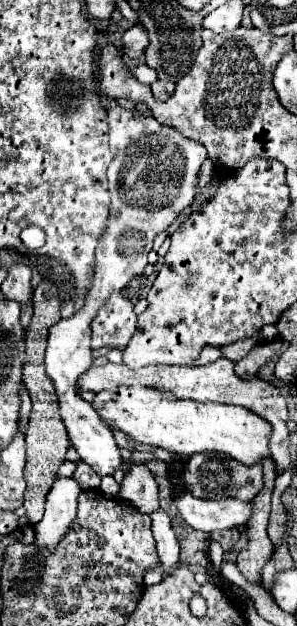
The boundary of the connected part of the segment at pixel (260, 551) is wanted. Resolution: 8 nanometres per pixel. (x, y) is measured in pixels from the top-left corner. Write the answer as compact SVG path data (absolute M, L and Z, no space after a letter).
M265 459L265 463L263 463L265 487L251 501L253 503L253 515L251 515L249 523L245 525L249 531L249 545L237 555L237 561L235 561L241 575L253 585L259 585L261 571L263 571L265 563L269 561L269 557L273 555L273 543L267 537L265 529L267 529L267 521L269 521L271 495L275 489L275 479L277 479L277 471L273 465L273 459Z

